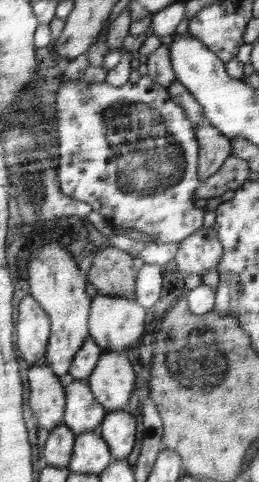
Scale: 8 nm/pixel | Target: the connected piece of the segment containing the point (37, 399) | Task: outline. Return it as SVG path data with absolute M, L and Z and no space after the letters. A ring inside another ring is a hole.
M42 360L28 370L29 408L38 426L57 429L64 414L64 388L48 362Z

